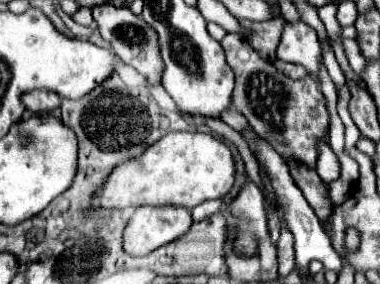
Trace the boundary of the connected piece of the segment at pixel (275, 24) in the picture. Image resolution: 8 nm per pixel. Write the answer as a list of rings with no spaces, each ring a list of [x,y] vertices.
[[[275,17],[271,21],[249,21],[249,19],[239,19],[239,23],[243,27],[249,27],[253,29],[253,37],[249,37],[249,43],[259,51],[261,57],[265,57],[267,61],[275,61],[275,49],[279,45],[279,39],[281,39],[281,33],[283,33],[283,27],[285,27],[285,19],[283,17]]]

